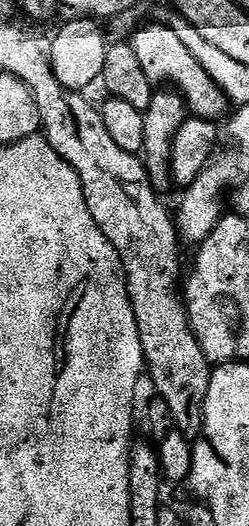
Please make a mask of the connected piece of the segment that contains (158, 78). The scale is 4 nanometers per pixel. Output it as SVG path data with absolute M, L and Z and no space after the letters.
M144 23L132 36L134 38L129 40L129 44L136 51L136 59L144 70L144 75L148 75L148 79L155 87L169 87L173 92L179 93L186 100L187 110L195 117L218 123L221 122L222 116L227 116L228 100L224 91L216 83L216 79L212 79L212 75L204 71L204 67L194 58L192 51L184 47L180 35L176 35L176 31L172 31L169 24Z

